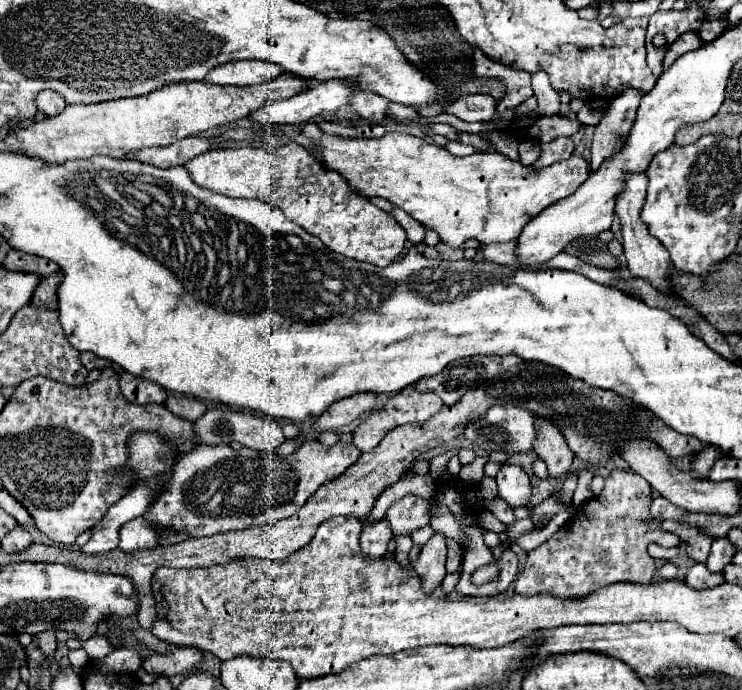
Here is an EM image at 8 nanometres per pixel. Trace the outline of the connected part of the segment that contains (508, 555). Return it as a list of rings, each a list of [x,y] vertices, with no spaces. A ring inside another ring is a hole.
[[[503,550],[499,562],[501,562],[501,594],[503,594],[517,576],[517,556],[513,550]]]

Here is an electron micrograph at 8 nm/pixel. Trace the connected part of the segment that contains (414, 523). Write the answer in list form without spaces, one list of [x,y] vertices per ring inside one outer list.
[[[407,496],[407,498],[395,502],[387,510],[385,520],[391,526],[393,536],[401,536],[401,534],[411,536],[413,530],[419,530],[419,528],[423,528],[423,526],[429,524],[429,520],[431,520],[429,510],[431,510],[429,500]]]

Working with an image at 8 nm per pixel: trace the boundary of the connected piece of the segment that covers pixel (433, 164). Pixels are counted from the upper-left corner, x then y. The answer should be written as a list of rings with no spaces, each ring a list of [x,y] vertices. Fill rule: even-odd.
[[[391,132],[383,138],[341,138],[325,134],[321,142],[315,142],[317,152],[321,154],[321,162],[329,170],[337,170],[347,178],[353,190],[359,190],[363,196],[381,196],[411,214],[417,222],[427,228],[433,228],[441,242],[451,248],[459,248],[465,240],[475,238],[481,244],[495,244],[495,242],[511,242],[517,240],[521,228],[533,220],[541,210],[547,206],[571,196],[587,178],[589,178],[589,164],[583,156],[573,154],[567,160],[555,162],[547,168],[533,168],[523,166],[519,160],[511,160],[505,154],[487,154],[475,152],[471,156],[459,158],[449,154],[445,148],[439,148],[431,140],[423,140],[411,134]]]

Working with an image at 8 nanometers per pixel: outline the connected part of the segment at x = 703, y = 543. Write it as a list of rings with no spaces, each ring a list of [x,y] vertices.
[[[661,522],[661,528],[663,530],[669,530],[673,534],[677,534],[689,548],[687,548],[687,554],[695,560],[695,562],[705,562],[707,560],[707,554],[709,554],[709,548],[711,548],[711,536],[693,528],[693,526],[685,526],[685,524],[679,524],[679,522]]]

